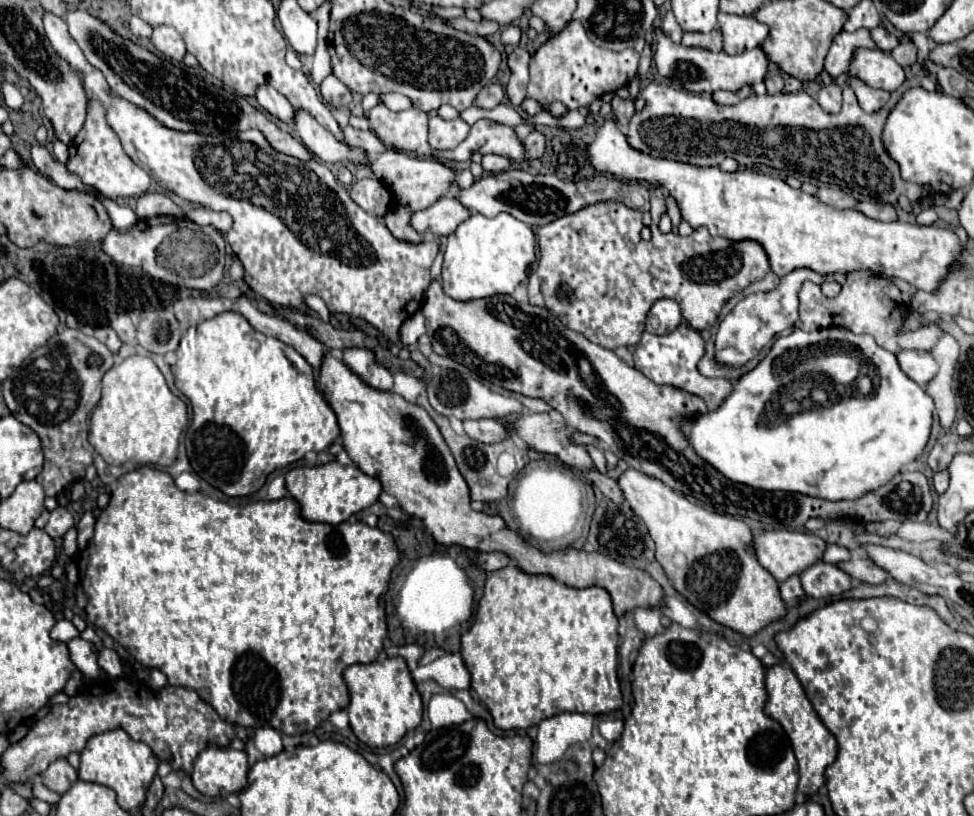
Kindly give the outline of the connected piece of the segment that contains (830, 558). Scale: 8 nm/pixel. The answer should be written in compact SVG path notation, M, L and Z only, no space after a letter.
M828 545L826 551L820 557L824 563L838 563L838 561L848 561L850 559L850 551L846 547L840 545Z

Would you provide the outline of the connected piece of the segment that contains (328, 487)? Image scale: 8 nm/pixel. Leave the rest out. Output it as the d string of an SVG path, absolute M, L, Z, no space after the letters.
M338 461L316 467L296 467L286 475L286 487L300 503L304 519L328 525L338 525L350 519L354 513L376 503L382 493L382 483L376 477L362 473L356 465L342 465Z

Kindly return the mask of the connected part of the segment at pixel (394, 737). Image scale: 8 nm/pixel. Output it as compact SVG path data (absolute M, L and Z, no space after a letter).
M388 657L366 665L350 665L344 669L344 681L350 691L348 717L350 727L360 741L370 747L388 747L398 743L406 733L416 729L422 721L422 699L406 661L402 657Z

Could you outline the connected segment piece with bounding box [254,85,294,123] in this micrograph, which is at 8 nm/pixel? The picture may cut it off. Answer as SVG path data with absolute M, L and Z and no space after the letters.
M260 85L256 89L256 101L260 103L262 109L266 109L270 115L278 117L284 123L292 123L294 119L294 109L292 105L286 101L286 97L282 97L276 89L272 89L270 85Z

